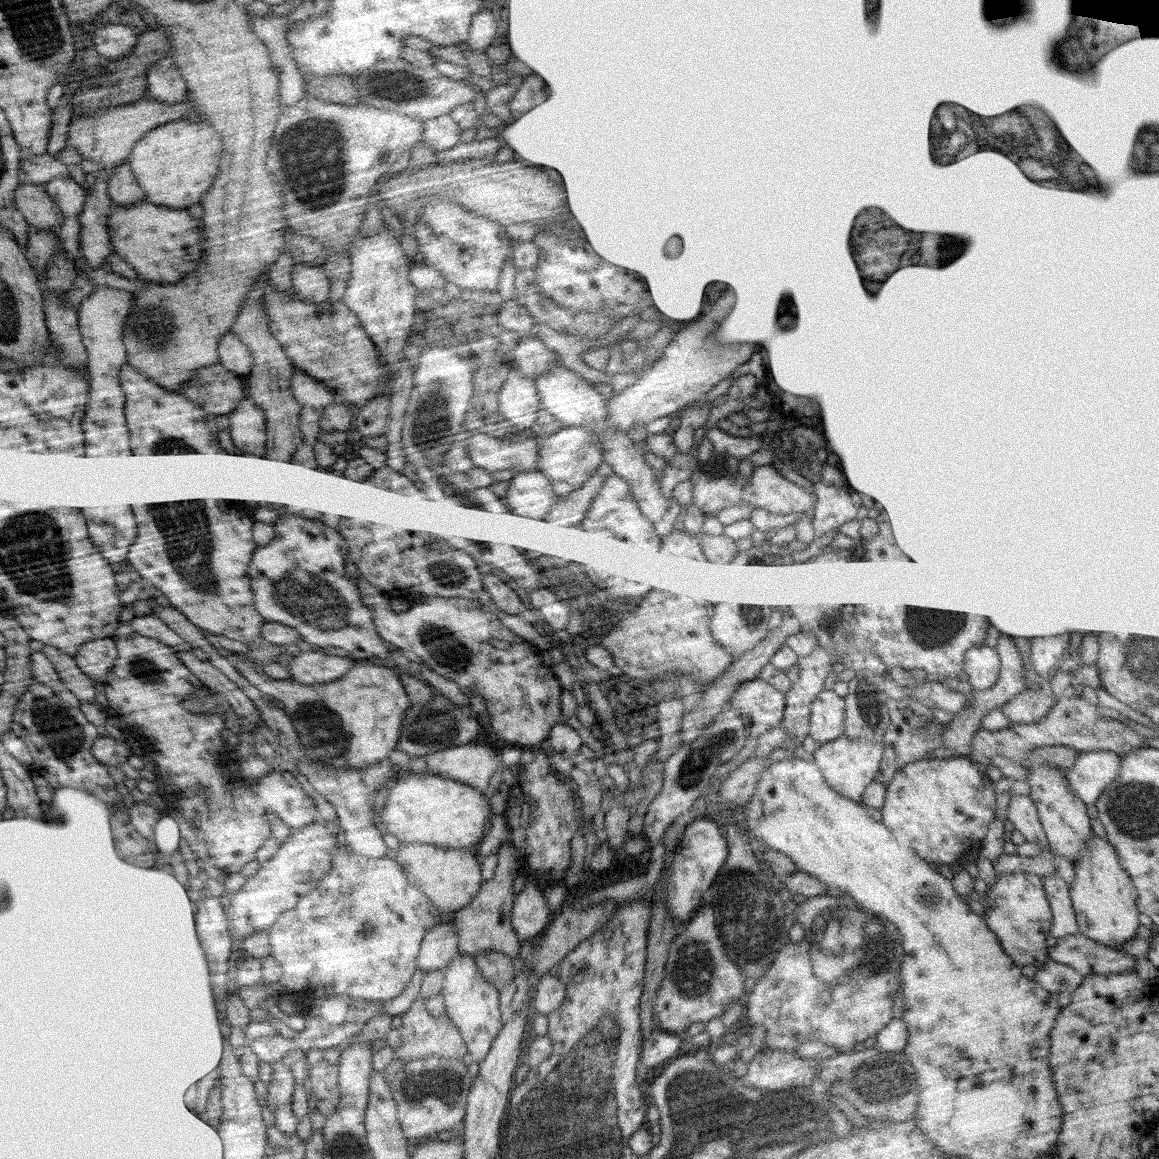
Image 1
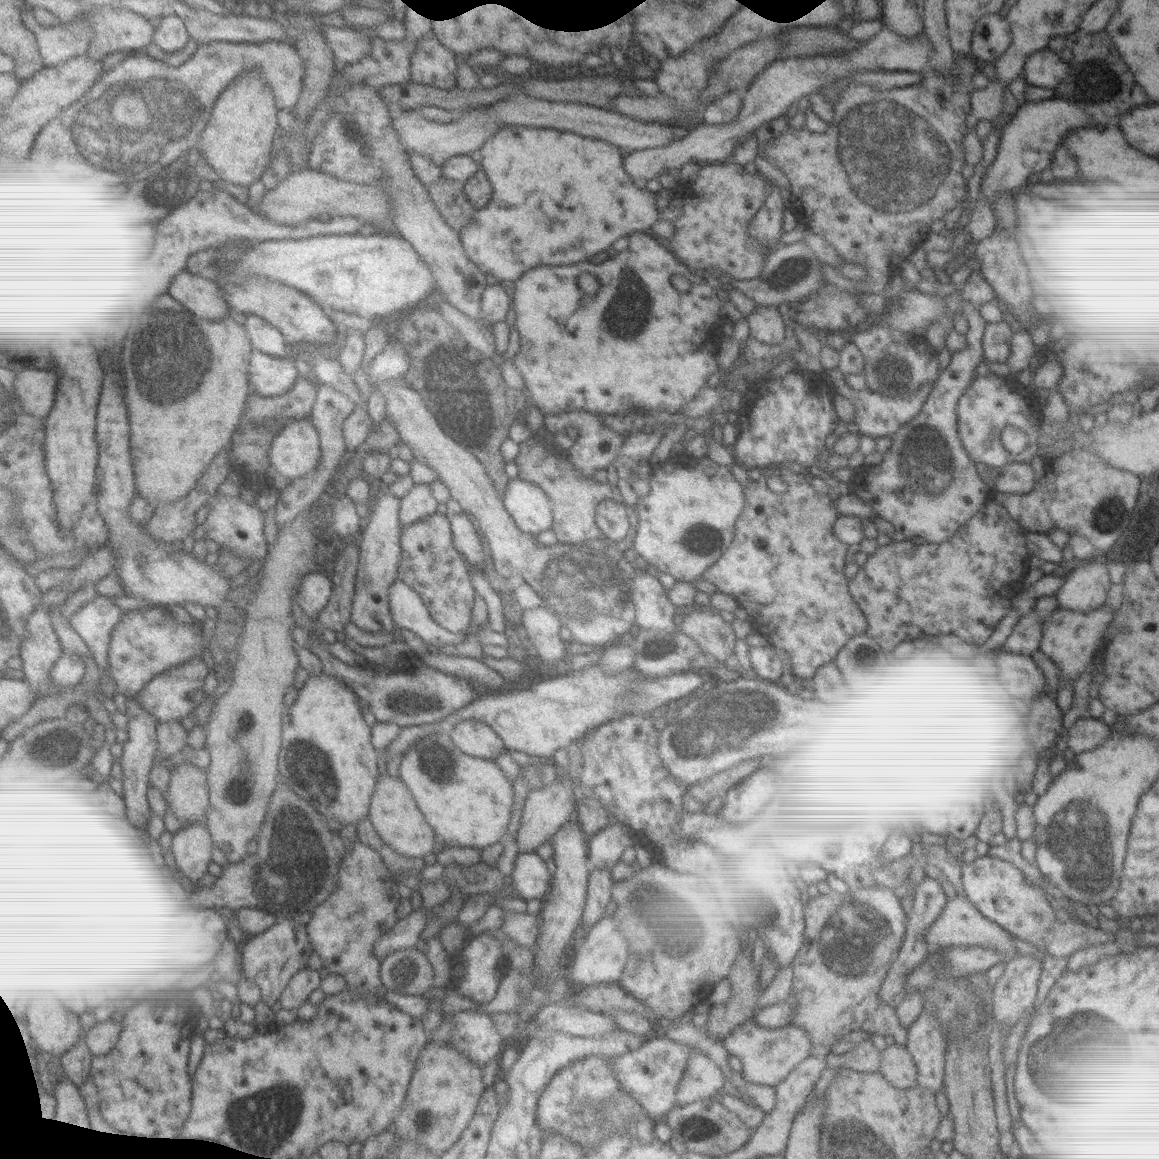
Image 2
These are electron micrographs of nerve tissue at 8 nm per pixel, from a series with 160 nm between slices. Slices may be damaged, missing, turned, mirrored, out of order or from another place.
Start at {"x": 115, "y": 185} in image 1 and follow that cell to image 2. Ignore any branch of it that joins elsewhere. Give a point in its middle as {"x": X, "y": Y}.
{"x": 208, "y": 220}

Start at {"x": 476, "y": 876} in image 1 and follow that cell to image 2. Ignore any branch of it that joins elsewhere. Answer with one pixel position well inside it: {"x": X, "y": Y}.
{"x": 393, "y": 812}

